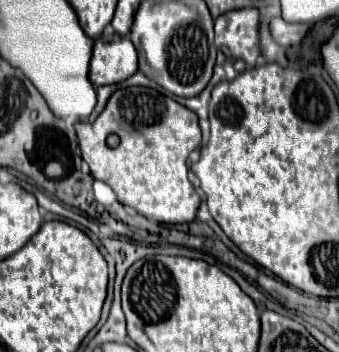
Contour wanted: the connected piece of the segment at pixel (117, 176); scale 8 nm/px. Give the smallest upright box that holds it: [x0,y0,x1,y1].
[76,87,202,223]

